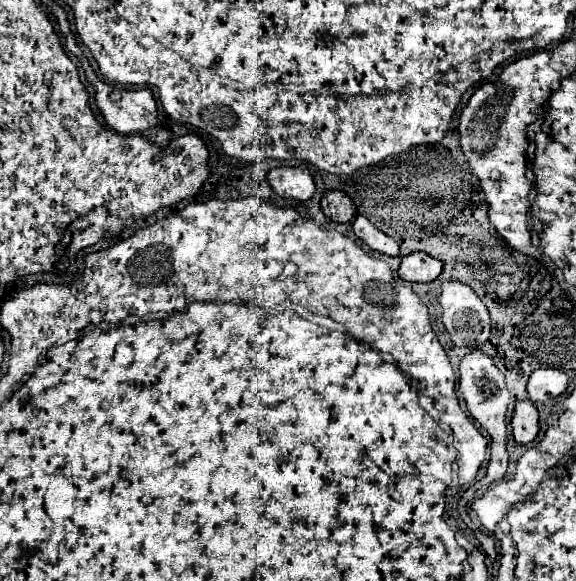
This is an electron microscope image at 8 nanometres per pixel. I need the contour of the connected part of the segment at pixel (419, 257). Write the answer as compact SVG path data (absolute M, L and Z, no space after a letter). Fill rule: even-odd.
M412 253L402 257L402 265L398 271L400 279L410 283L430 283L438 279L440 273L442 273L442 263L424 253Z

